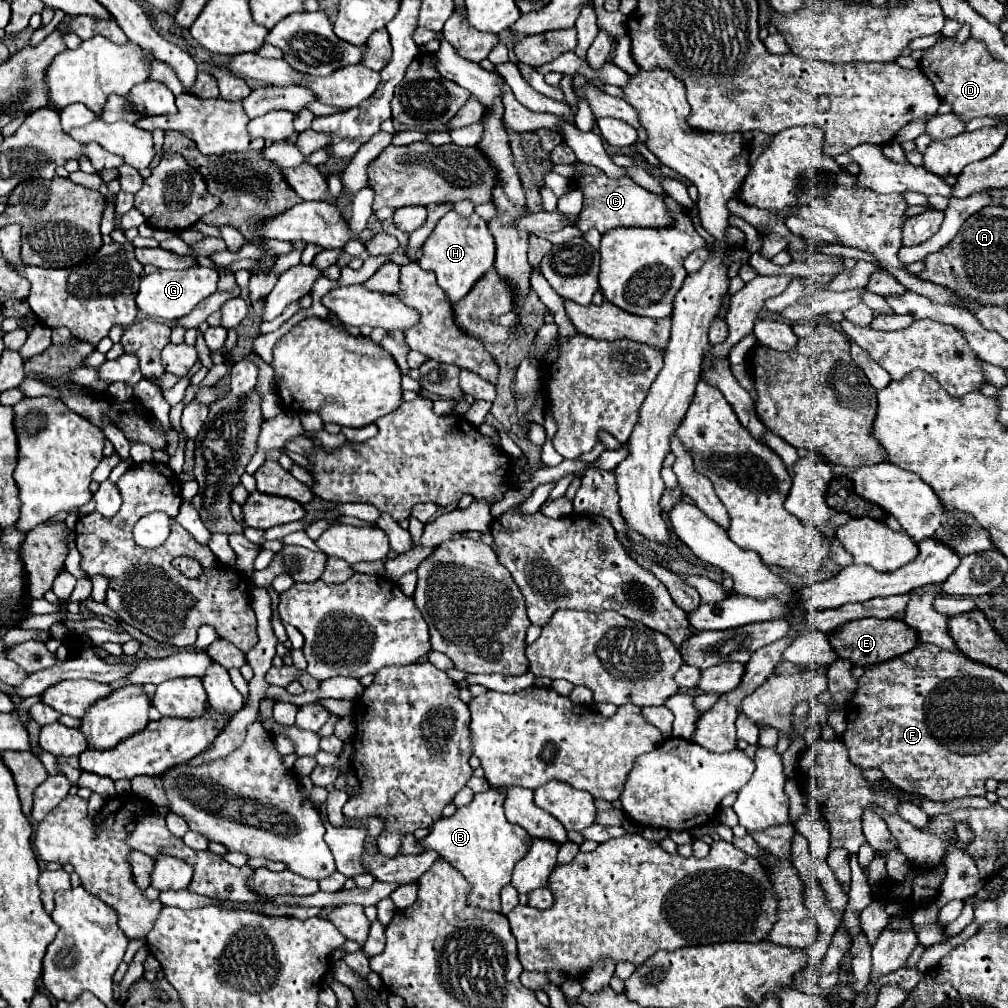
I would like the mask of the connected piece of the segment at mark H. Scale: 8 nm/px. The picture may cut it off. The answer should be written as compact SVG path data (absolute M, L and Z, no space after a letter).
M451 210L440 218L436 228L424 242L424 258L420 260L420 266L436 274L438 286L446 292L450 304L456 304L470 292L470 288L474 288L480 278L484 278L492 270L494 254L496 246L486 222L478 214L472 214L470 218L460 218Z

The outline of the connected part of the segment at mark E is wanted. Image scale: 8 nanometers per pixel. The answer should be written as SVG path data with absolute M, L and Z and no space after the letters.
M862 618L844 624L830 636L830 644L836 654L854 666L870 666L878 662L886 662L910 652L918 644L918 634L914 628L906 626L902 620L878 620L878 618Z

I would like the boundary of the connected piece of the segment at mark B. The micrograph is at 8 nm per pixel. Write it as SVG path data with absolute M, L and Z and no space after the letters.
M494 788L476 794L468 806L458 808L456 814L452 814L450 818L440 818L438 822L434 822L430 834L418 840L422 852L426 850L438 852L442 860L458 868L458 872L468 880L470 892L466 898L470 906L494 912L500 912L502 886L510 884L514 866L528 854L532 844L532 838L524 828L510 824L506 820L502 802L504 796Z

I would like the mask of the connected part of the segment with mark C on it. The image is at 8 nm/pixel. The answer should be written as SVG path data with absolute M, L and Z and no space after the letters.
M576 162L576 174L572 178L574 188L578 188L584 194L584 208L578 214L576 228L580 232L588 232L590 228L596 228L600 234L616 228L616 226L668 226L670 214L666 210L666 204L660 196L648 192L646 188L638 186L630 178L606 178L602 170L594 166L586 166L584 162Z

